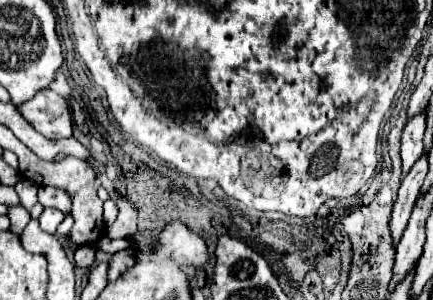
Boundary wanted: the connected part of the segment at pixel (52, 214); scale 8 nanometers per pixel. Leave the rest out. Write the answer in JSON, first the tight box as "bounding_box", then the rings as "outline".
{"bounding_box":[39,208,65,234],"outline":[[[45,208],[43,214],[39,216],[39,226],[41,226],[41,230],[45,230],[47,234],[55,234],[55,230],[57,230],[57,226],[61,224],[63,218],[65,218],[65,214],[63,214],[61,210],[57,210],[57,208]]]}

